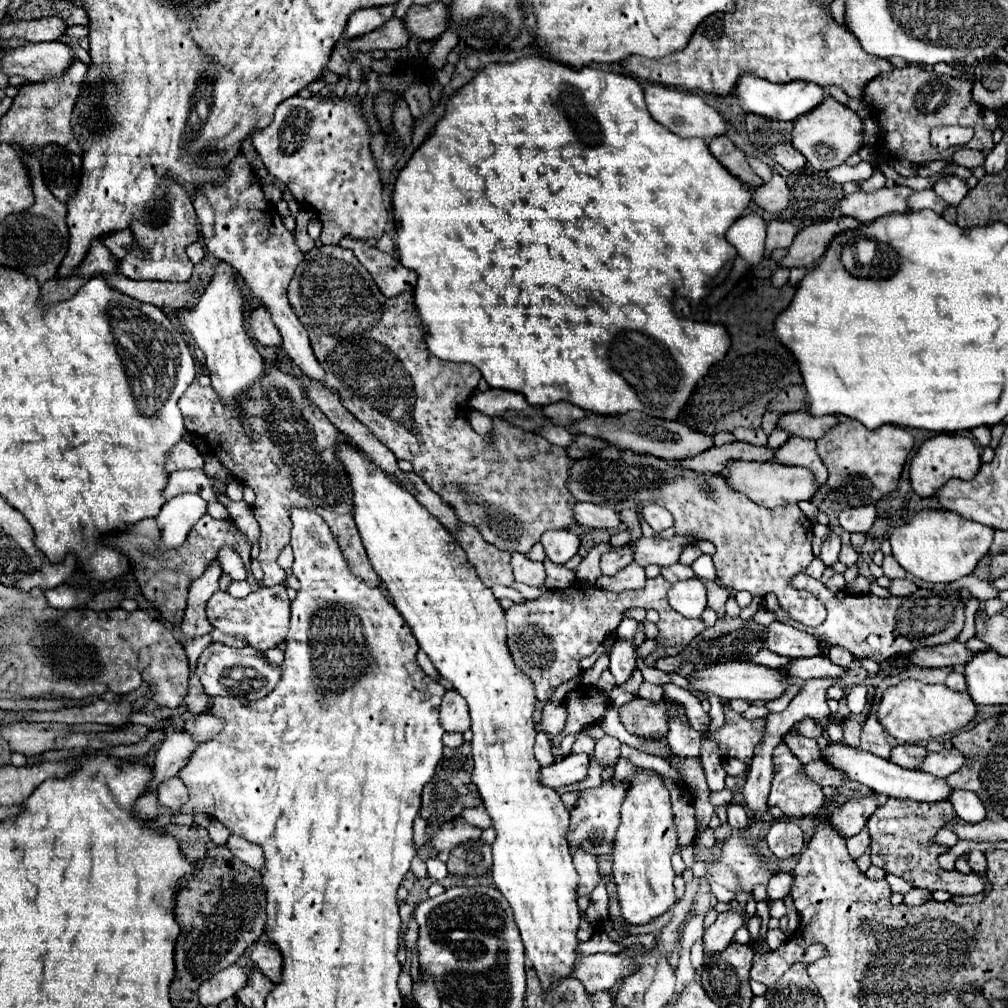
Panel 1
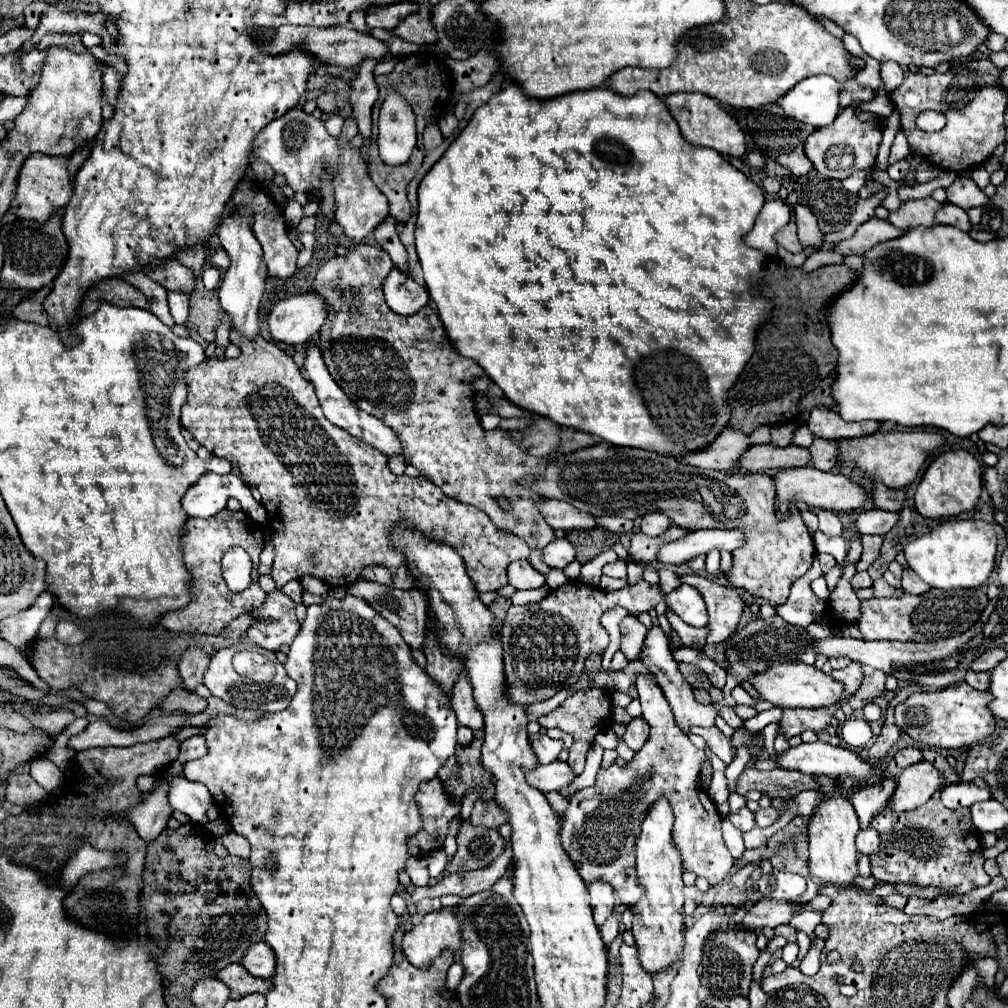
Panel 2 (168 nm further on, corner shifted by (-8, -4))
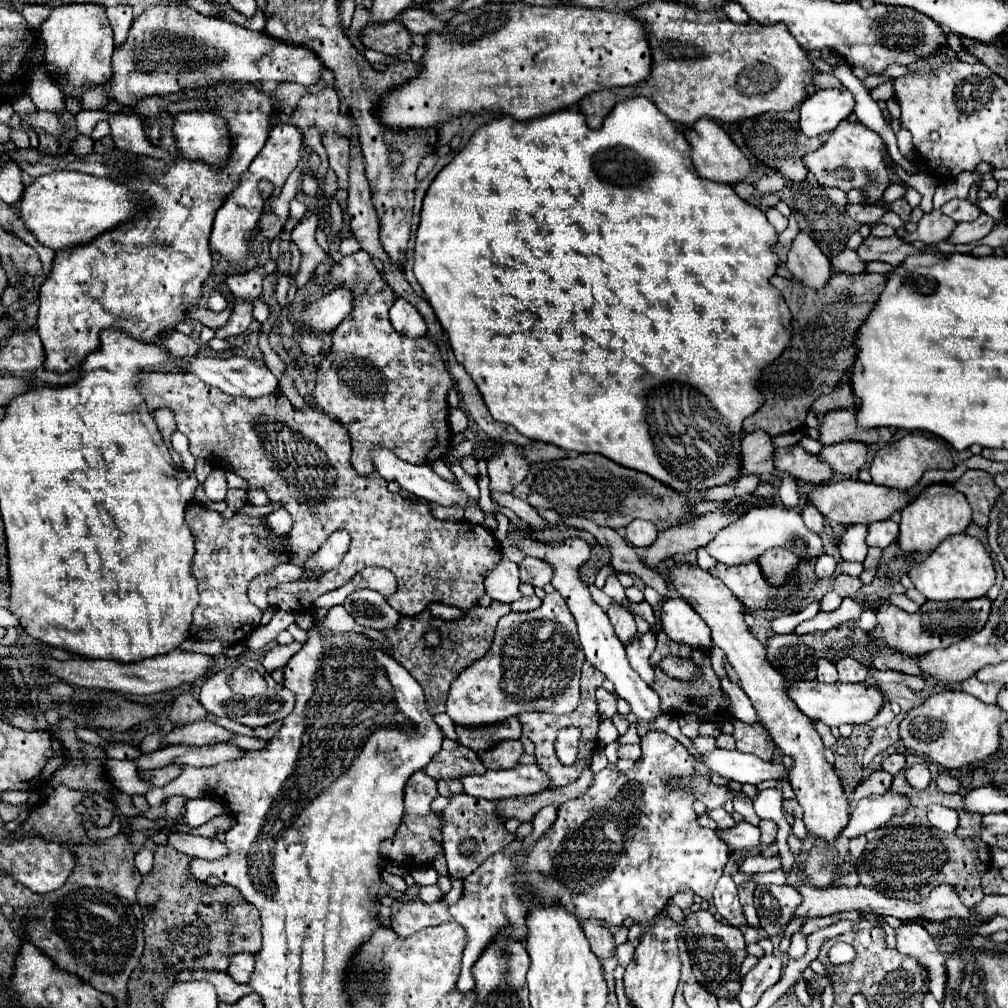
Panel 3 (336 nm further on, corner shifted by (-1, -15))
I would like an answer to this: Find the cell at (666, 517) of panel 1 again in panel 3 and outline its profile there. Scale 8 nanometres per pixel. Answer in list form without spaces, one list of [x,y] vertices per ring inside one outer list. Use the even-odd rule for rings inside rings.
[[[633,521],[627,525],[627,541],[633,547],[649,547],[657,539],[657,527],[649,521]]]

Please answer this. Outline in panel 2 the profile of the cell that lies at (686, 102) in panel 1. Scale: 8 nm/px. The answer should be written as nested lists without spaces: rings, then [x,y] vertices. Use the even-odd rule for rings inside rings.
[[[672,94],[666,98],[666,106],[670,114],[676,118],[680,132],[684,140],[692,146],[702,146],[702,148],[714,148],[722,156],[730,158],[742,158],[746,152],[746,142],[744,142],[744,132],[736,124],[736,120],[722,110],[712,98],[704,94]]]

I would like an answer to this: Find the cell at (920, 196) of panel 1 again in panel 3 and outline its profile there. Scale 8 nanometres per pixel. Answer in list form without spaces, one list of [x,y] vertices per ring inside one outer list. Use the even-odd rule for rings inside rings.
[[[981,213],[979,219],[969,221],[969,223],[957,223],[957,227],[953,229],[953,235],[949,235],[947,241],[959,245],[959,243],[979,243],[991,229],[993,229],[995,221],[987,215]]]

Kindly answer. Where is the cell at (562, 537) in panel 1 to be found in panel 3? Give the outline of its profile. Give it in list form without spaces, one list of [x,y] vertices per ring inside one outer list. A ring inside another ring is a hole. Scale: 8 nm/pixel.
[[[525,557],[519,565],[519,571],[521,571],[521,581],[527,581],[535,587],[543,587],[551,583],[553,577],[553,567],[549,567],[543,559],[537,557]]]

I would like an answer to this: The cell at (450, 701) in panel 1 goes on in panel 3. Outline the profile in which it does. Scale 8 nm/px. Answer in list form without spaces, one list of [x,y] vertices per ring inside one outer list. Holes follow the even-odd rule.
[[[557,591],[547,593],[539,609],[527,613],[511,611],[509,615],[499,619],[495,639],[487,655],[483,659],[477,659],[451,683],[451,691],[447,697],[447,715],[457,725],[463,725],[467,729],[477,729],[527,711],[571,713],[579,703],[579,675],[583,661],[585,655],[577,639],[577,625],[571,611],[567,609],[565,599]]]

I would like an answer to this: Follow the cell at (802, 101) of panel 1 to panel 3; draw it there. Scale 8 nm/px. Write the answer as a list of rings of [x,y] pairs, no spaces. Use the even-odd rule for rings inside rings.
[[[845,87],[819,89],[801,103],[799,125],[807,137],[821,137],[833,131],[853,111],[855,99]]]

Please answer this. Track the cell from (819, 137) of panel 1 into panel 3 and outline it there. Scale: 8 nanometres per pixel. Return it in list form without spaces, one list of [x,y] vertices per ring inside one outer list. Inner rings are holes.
[[[845,119],[845,123],[837,125],[837,129],[831,133],[825,145],[803,157],[803,163],[823,187],[837,187],[843,191],[849,191],[851,187],[863,189],[869,203],[869,201],[879,201],[885,187],[891,185],[889,171],[883,163],[883,153],[885,153],[885,143],[875,131],[871,131],[859,121],[853,123]]]

